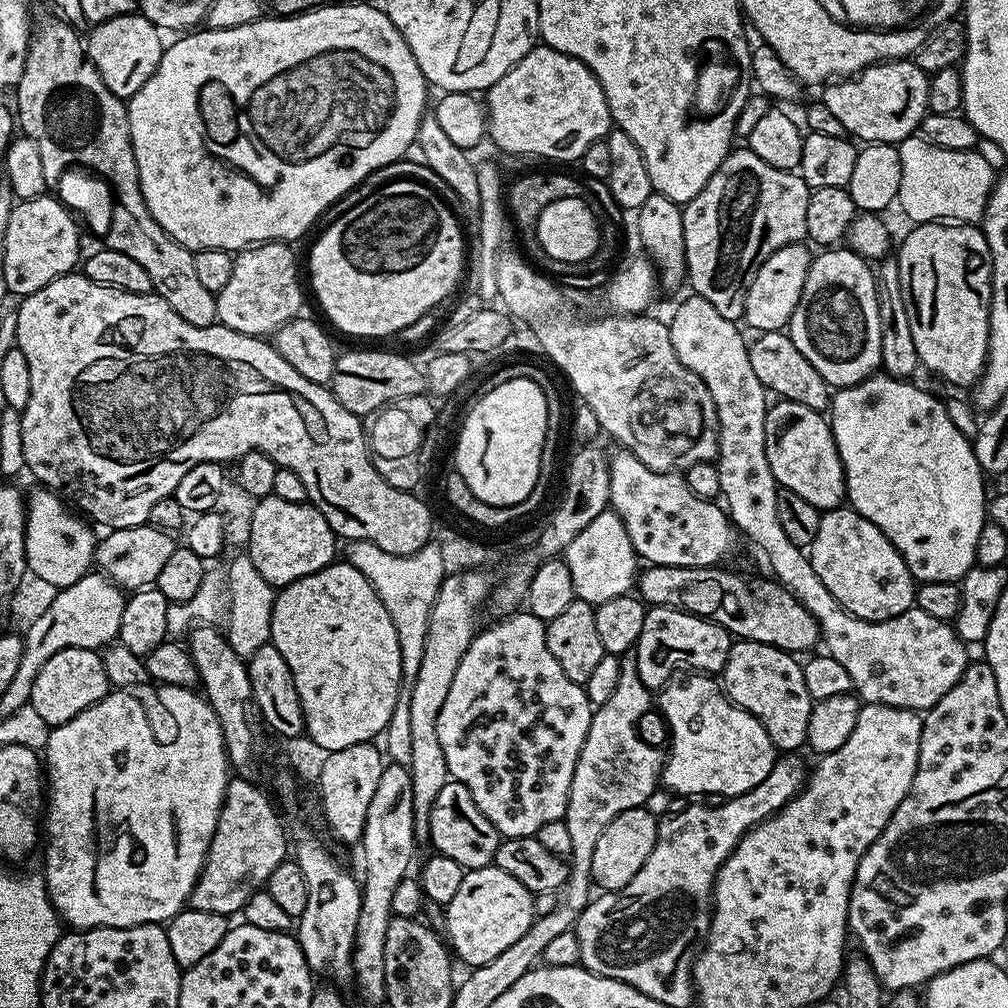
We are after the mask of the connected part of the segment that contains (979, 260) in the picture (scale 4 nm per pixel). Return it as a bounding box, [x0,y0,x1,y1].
[895,222,992,389]

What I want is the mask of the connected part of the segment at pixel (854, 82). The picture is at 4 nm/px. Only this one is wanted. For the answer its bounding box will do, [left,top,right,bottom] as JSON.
[822,59,929,146]

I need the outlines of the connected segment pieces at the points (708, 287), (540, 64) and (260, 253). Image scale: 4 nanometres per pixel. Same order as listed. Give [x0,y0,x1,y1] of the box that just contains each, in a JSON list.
[[683,146,810,321],[486,46,613,161],[216,242,304,337]]

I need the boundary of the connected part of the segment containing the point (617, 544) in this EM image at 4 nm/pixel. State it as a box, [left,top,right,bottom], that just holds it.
[562,510,638,606]

